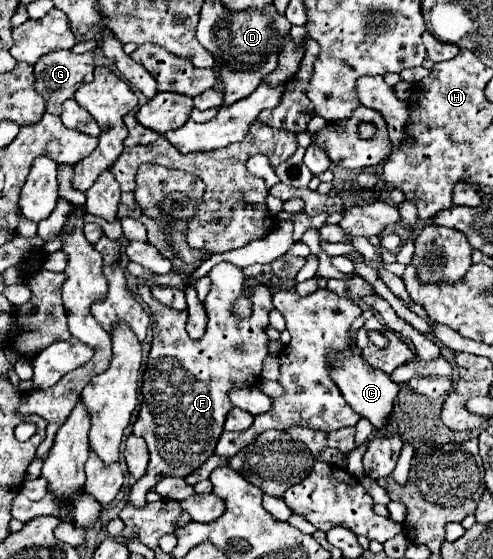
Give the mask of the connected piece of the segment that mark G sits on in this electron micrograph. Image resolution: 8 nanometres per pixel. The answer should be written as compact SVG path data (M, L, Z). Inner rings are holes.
M59 50L43 56L35 64L35 90L47 100L49 114L61 114L61 104L77 92L85 82L93 80L93 52L75 54L71 50Z

